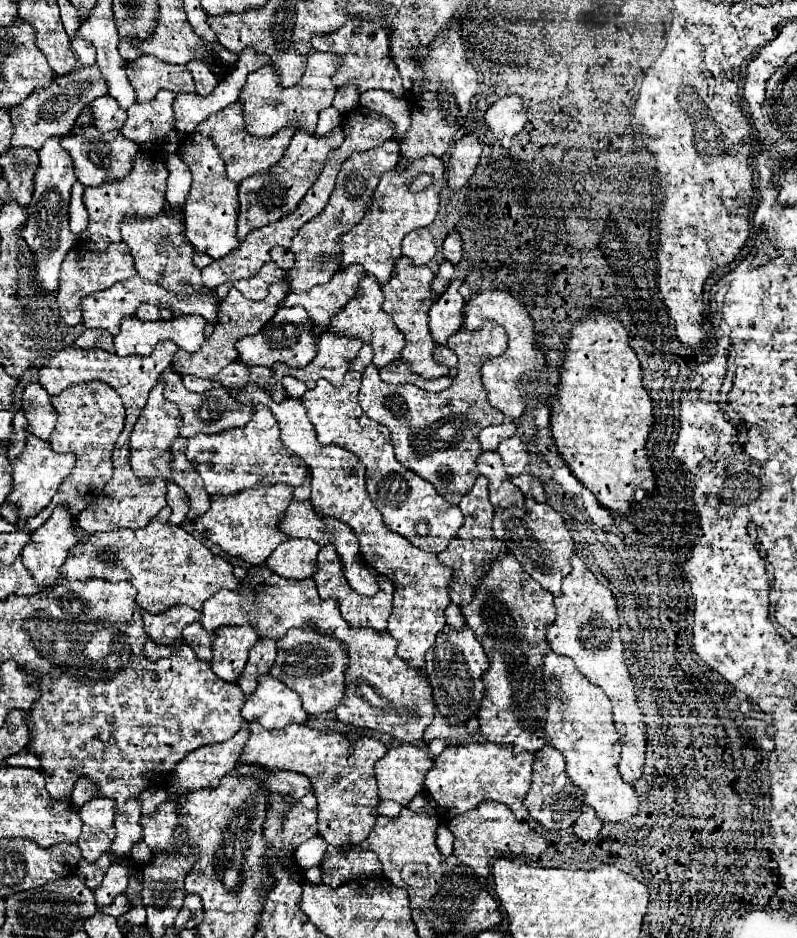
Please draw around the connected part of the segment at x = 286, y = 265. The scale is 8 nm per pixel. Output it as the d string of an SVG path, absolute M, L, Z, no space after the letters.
M276 246L270 250L271 259L283 270L290 270L292 268L292 262L294 262L294 254L288 250L288 248L282 248L282 246Z

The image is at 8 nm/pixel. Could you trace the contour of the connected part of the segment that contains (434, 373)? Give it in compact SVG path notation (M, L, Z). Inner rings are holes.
M400 258L394 265L396 274L391 280L384 284L384 312L390 314L394 318L394 322L402 324L398 326L398 330L404 334L406 338L406 346L402 350L402 360L408 364L408 368L412 372L418 372L426 378L438 378L438 376L446 376L448 368L442 364L436 364L432 360L432 352L434 352L434 340L430 336L428 330L428 310L430 306L438 300L432 292L430 292L430 280L432 280L432 270L428 266L414 266L408 258Z

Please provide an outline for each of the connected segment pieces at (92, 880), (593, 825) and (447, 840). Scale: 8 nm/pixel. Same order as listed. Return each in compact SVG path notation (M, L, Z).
M104 852L96 862L82 862L80 860L76 866L76 874L90 890L94 890L100 884L100 880L104 878L110 864L112 864L112 852Z
M582 806L580 818L574 822L572 828L574 828L574 834L576 834L580 840L588 842L588 840L592 840L592 838L600 832L600 828L602 828L602 820L594 814L592 808Z
M438 826L436 846L438 846L438 850L442 852L442 856L444 856L444 858L452 856L452 842L454 842L454 838L452 838L452 832L450 832L446 826Z

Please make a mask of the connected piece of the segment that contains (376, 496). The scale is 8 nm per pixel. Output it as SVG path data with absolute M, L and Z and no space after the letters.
M350 368L340 388L336 388L328 380L318 380L316 388L306 390L306 394L302 396L302 404L308 410L308 418L314 424L318 440L322 444L344 446L346 450L354 452L366 466L366 492L372 498L374 506L382 512L384 524L406 540L410 540L414 546L422 548L424 552L438 554L448 546L450 538L458 534L458 528L464 524L464 516L460 508L448 504L430 482L424 482L424 478L404 468L396 460L388 428L368 418L360 408L360 378L362 372Z

